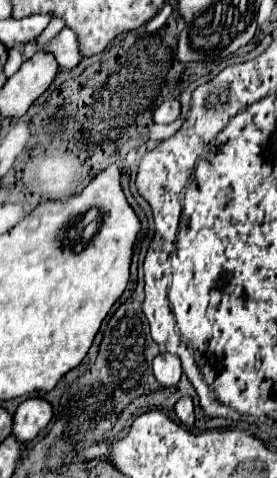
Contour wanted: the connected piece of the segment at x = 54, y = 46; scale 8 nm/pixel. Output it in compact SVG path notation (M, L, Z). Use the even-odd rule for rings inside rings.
M62 28L62 32L56 34L46 44L38 44L36 38L28 40L24 44L22 58L28 60L28 58L32 58L37 52L52 54L56 58L56 62L58 62L59 71L72 70L72 68L76 68L82 62L82 54L78 50L78 38L76 38L74 30L70 30L70 28Z

